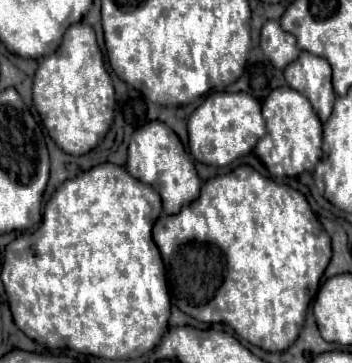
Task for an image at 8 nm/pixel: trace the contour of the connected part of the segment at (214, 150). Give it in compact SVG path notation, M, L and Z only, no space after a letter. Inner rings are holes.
M213 92L191 114L187 130L188 150L197 160L209 166L227 166L249 154L265 136L265 120L261 116L261 104L253 96L245 92Z

